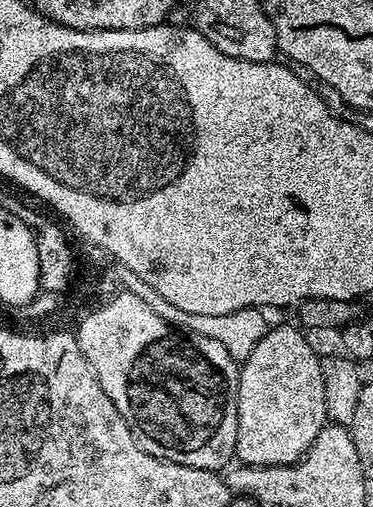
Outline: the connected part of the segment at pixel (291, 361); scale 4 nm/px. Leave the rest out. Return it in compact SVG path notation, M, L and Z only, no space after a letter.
M287 324L280 328L268 327L265 338L261 338L257 346L253 346L253 354L249 354L249 358L242 361L239 369L235 447L235 460L239 464L262 468L296 464L311 449L317 434L328 423L323 360L315 353L314 346L302 336L304 333L298 327L295 328L290 328Z

